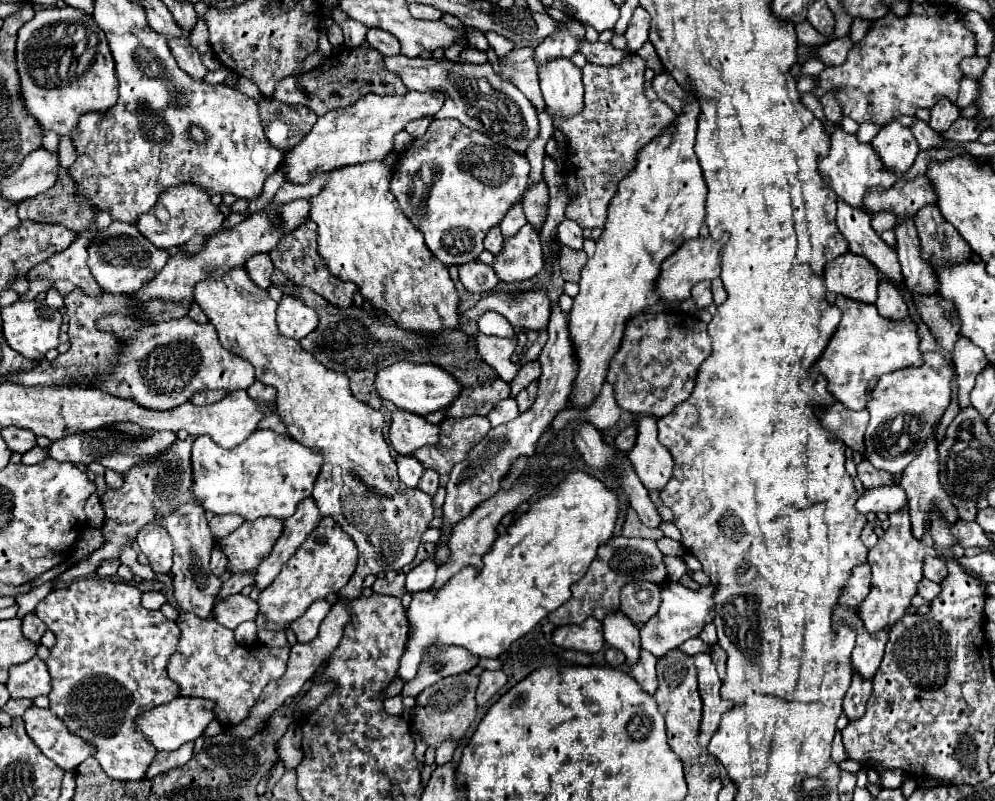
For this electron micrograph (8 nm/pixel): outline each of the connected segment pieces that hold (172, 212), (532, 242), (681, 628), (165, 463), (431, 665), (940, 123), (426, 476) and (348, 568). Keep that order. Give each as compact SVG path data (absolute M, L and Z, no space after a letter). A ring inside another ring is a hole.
M185 182L185 184L179 184L179 186L173 186L173 188L165 190L159 196L157 204L149 212L145 212L145 214L139 216L137 228L155 246L171 250L171 248L177 248L183 242L187 242L195 234L207 234L207 236L215 234L221 228L223 220L225 220L225 216L211 202L211 196L201 186Z
M525 224L511 240L503 244L503 250L495 256L493 270L503 282L523 282L533 278L545 266L539 232Z
M707 586L701 588L699 592L693 592L689 588L663 588L661 590L661 606L659 612L645 622L645 626L641 628L641 648L649 650L653 656L661 658L665 656L669 650L681 646L685 640L699 636L699 632L705 628L705 624L709 624L713 620L713 590L715 586Z
M195 436L187 440L175 440L161 456L153 460L143 460L129 468L123 474L123 486L119 490L107 488L103 494L103 510L105 522L101 526L101 534L105 536L105 544L93 552L87 560L77 562L73 568L63 572L57 578L57 584L73 582L73 578L85 578L95 574L95 570L105 560L119 558L119 548L123 544L133 544L137 532L147 524L161 524L173 542L173 590L177 606L183 612L193 612L197 616L209 616L213 608L213 600L221 590L221 580L209 570L209 556L215 546L215 538L209 532L205 508L201 504L193 504L193 494L189 488L193 486L193 468L191 468L191 444Z
M461 646L429 648L429 652L425 654L425 660L421 660L421 668L417 676L405 682L405 688L401 694L415 698L419 692L423 692L425 688L429 688L431 684L435 684L445 676L469 672L471 668L477 666L477 662L479 662L479 656L465 652L465 648Z
M939 100L937 106L931 108L929 126L935 132L945 132L957 118L959 118L959 108L949 100Z
M425 470L423 476L421 476L421 482L419 482L419 488L429 494L429 496L435 496L437 488L439 488L439 474L435 470Z
M323 516L317 528L309 534L309 538L301 544L295 556L283 564L283 570L275 578L275 582L259 594L259 614L267 618L267 622L277 624L291 624L305 610L319 598L327 598L329 592L339 592L357 568L357 546L353 544L351 536L339 528L339 524L331 516ZM327 540L327 542L319 542Z

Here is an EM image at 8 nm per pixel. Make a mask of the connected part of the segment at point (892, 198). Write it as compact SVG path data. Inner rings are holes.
M917 176L913 182L899 180L895 186L887 190L871 190L865 198L865 206L869 212L879 210L893 210L899 220L907 216L915 216L925 204L935 204L937 192L933 192L933 184L929 176Z

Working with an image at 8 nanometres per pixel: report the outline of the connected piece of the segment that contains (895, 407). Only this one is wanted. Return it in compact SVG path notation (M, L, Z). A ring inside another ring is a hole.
M925 352L925 362L923 366L909 366L891 374L885 374L879 378L875 392L871 394L871 400L867 404L869 414L871 414L871 422L865 434L865 446L867 446L867 460L879 468L879 470L887 470L891 474L899 474L907 468L907 464L913 460L913 456L917 456L917 452L921 450L921 440L927 440L934 433L934 430L943 416L943 412L947 410L949 402L951 402L951 380L955 376L955 368L953 362L947 360L943 354L939 352ZM903 414L905 422L909 426L907 436L911 438L911 442L907 442L907 452L897 454L895 444L897 440L891 434L891 422L895 420L895 416Z

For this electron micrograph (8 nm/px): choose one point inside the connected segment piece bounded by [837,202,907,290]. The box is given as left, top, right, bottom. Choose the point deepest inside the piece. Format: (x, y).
(855, 224)

